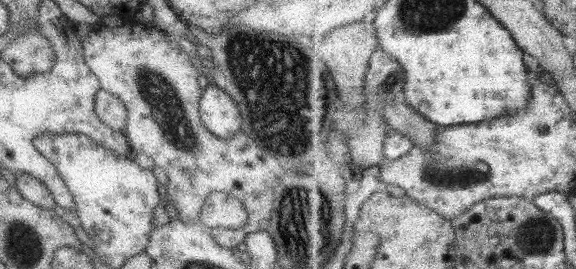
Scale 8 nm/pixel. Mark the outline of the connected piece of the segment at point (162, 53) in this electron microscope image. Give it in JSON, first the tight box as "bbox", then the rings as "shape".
{"bbox":[81,22,285,248],"shape":[[[126,22],[118,27],[108,27],[98,24],[91,28],[81,43],[83,58],[90,72],[98,80],[99,88],[113,94],[122,102],[127,110],[125,138],[131,153],[142,153],[152,158],[156,166],[160,166],[166,174],[166,199],[174,211],[173,214],[185,225],[193,226],[199,220],[199,213],[204,200],[212,192],[220,192],[236,198],[247,215],[246,223],[238,229],[212,229],[214,243],[222,248],[236,248],[245,240],[250,232],[264,231],[268,227],[273,189],[284,175],[285,169],[265,149],[260,148],[254,140],[244,133],[232,135],[228,139],[220,139],[211,135],[202,126],[199,117],[199,98],[202,90],[197,81],[199,73],[188,56],[172,36],[156,31],[148,25],[143,25],[141,32],[132,31],[132,22]]]}

